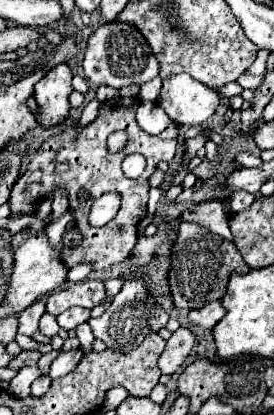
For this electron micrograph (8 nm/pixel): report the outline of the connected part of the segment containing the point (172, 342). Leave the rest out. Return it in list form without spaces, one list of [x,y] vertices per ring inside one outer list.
[[[179,327],[179,329],[171,335],[171,339],[167,341],[165,351],[163,351],[161,357],[159,357],[159,369],[161,369],[163,373],[173,375],[173,373],[181,367],[181,363],[185,361],[185,357],[191,353],[193,343],[195,343],[193,333],[191,333],[189,329],[185,329],[185,327]]]

